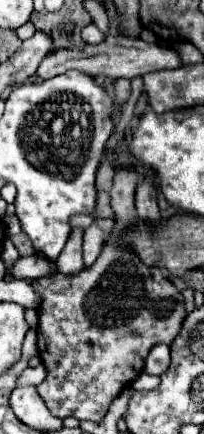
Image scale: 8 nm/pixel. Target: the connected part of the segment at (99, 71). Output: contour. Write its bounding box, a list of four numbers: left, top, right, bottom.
[36,37,180,81]

